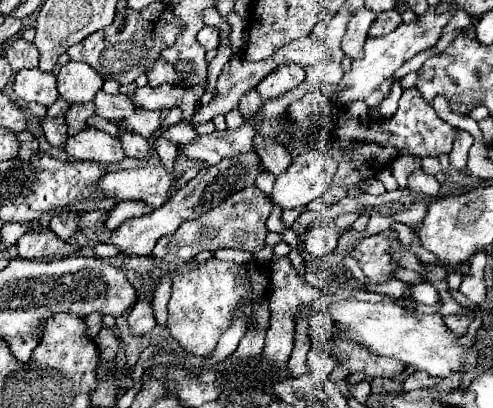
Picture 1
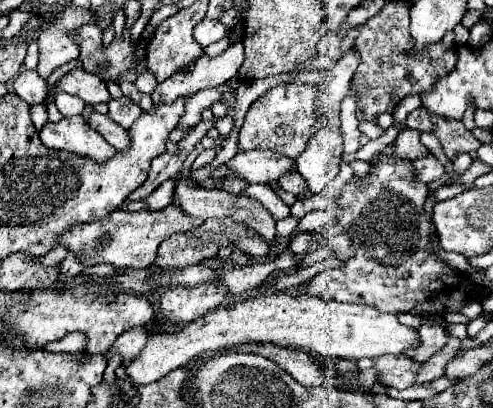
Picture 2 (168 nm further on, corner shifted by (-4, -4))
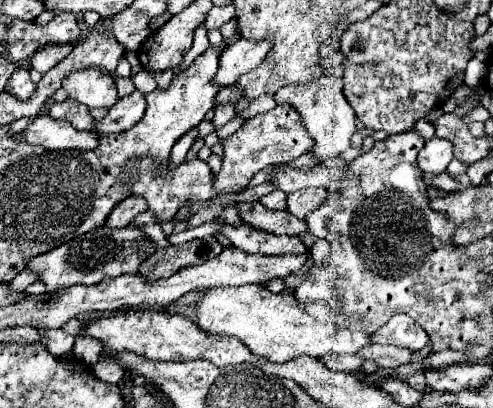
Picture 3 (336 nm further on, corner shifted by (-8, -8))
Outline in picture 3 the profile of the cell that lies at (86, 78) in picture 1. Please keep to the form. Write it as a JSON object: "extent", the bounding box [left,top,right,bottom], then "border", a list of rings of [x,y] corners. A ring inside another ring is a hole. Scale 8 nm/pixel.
{"extent":[62,68,118,108],"border":[[[84,68],[68,74],[62,88],[66,90],[68,98],[78,100],[88,108],[110,108],[118,100],[114,80],[98,68]]]}

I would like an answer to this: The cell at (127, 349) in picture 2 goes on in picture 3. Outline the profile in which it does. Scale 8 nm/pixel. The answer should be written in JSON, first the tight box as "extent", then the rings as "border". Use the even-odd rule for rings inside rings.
{"extent":[90,358,126,384],"border":[[[100,358],[90,370],[92,370],[94,378],[98,378],[102,382],[108,382],[108,384],[118,384],[126,376],[124,368],[110,358]]]}

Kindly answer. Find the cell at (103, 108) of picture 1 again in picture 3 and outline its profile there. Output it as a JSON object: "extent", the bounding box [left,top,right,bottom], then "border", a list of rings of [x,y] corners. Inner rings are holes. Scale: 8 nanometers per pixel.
{"extent":[94,92,146,134],"border":[[[132,92],[130,96],[120,98],[102,120],[94,122],[96,134],[114,134],[114,132],[122,132],[126,128],[132,128],[144,114],[146,110],[146,100],[140,92]]]}

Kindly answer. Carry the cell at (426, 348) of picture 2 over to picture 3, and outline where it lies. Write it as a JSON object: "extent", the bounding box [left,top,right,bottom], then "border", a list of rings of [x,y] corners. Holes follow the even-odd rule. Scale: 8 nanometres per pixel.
{"extent":[356,344,412,368],"border":[[[370,344],[370,346],[362,348],[356,356],[360,356],[362,360],[372,360],[378,368],[398,368],[398,366],[404,366],[410,362],[412,352],[396,348],[396,346]]]}

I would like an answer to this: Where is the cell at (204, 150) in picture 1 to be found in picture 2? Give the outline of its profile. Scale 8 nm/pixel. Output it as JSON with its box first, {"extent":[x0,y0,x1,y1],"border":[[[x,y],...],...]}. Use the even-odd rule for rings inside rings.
{"extent":[224,150,296,184],"border":[[[240,150],[224,166],[252,184],[266,184],[270,180],[278,180],[284,172],[294,170],[296,162],[272,150]]]}

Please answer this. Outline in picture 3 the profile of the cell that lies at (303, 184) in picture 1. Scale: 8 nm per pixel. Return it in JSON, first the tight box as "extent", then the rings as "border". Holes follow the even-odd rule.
{"extent":[274,76,356,164],"border":[[[320,76],[312,82],[290,84],[290,86],[280,88],[280,92],[276,92],[274,100],[276,100],[276,104],[292,106],[300,114],[306,130],[316,140],[316,146],[312,148],[312,152],[316,154],[318,164],[326,162],[330,158],[336,158],[346,148],[350,148],[350,136],[356,132],[356,114],[352,112],[352,106],[348,104],[348,100],[344,100],[342,78]]]}

